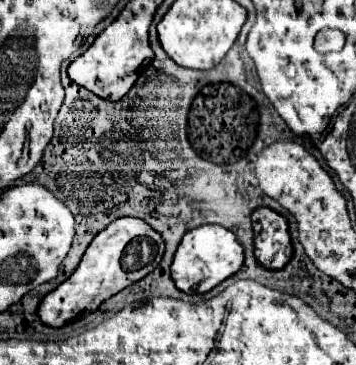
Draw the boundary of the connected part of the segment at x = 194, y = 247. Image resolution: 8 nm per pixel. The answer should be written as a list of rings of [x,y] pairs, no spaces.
[[[201,225],[197,229],[191,229],[189,233],[183,235],[173,265],[171,265],[171,275],[175,285],[185,291],[185,293],[207,293],[213,287],[217,287],[221,281],[227,277],[235,275],[243,267],[245,255],[243,247],[237,241],[235,233],[221,227],[221,225]]]

